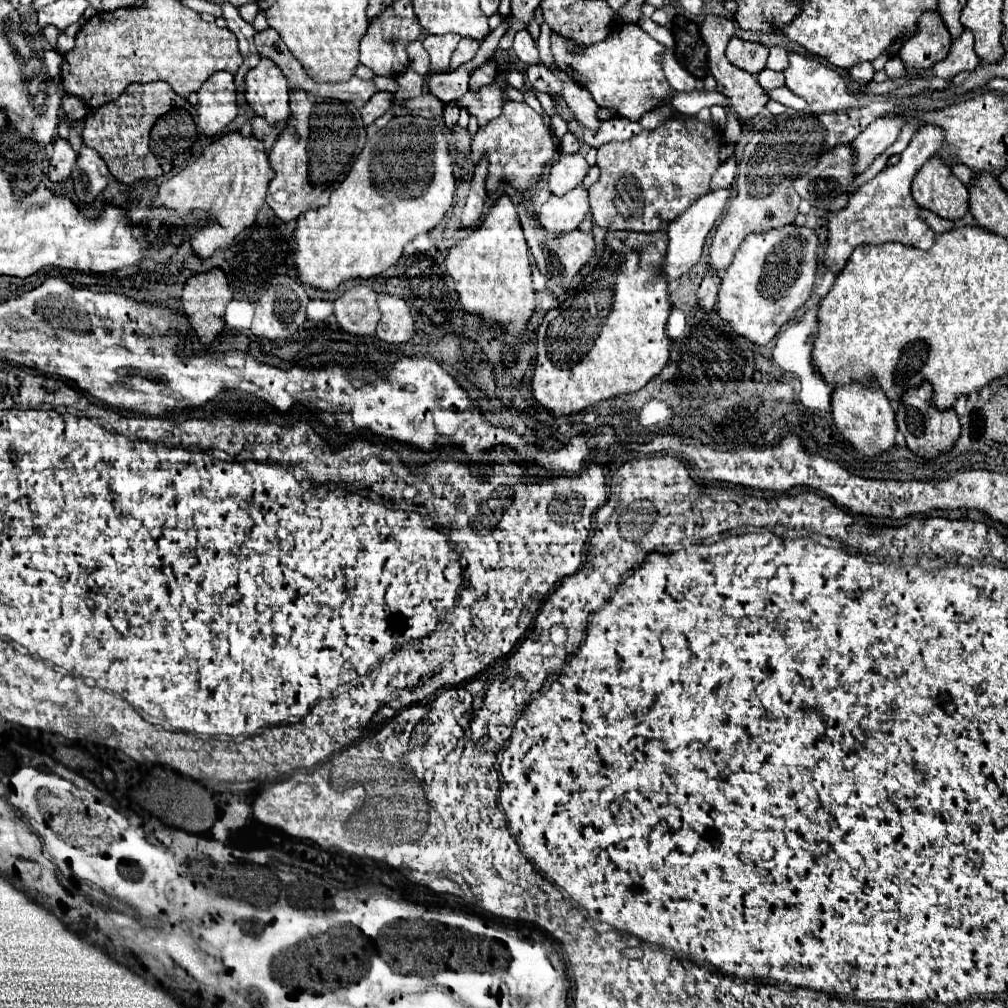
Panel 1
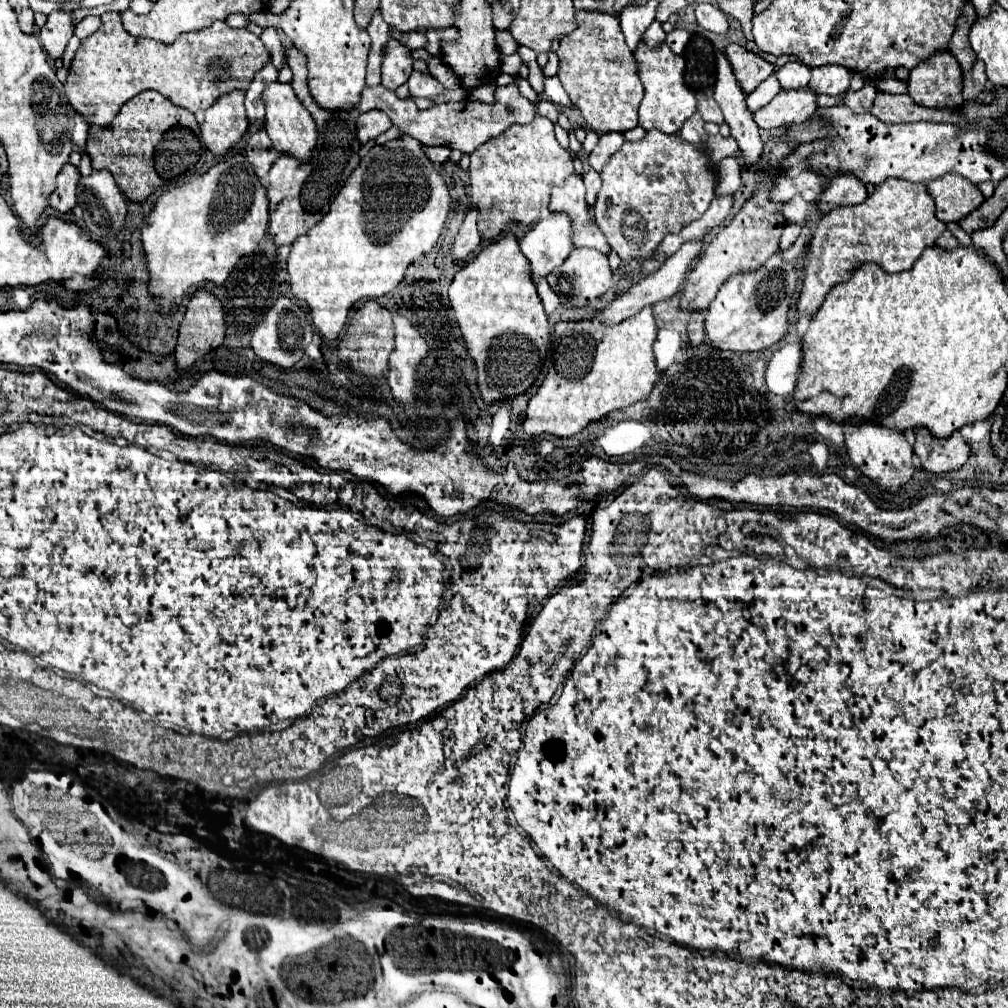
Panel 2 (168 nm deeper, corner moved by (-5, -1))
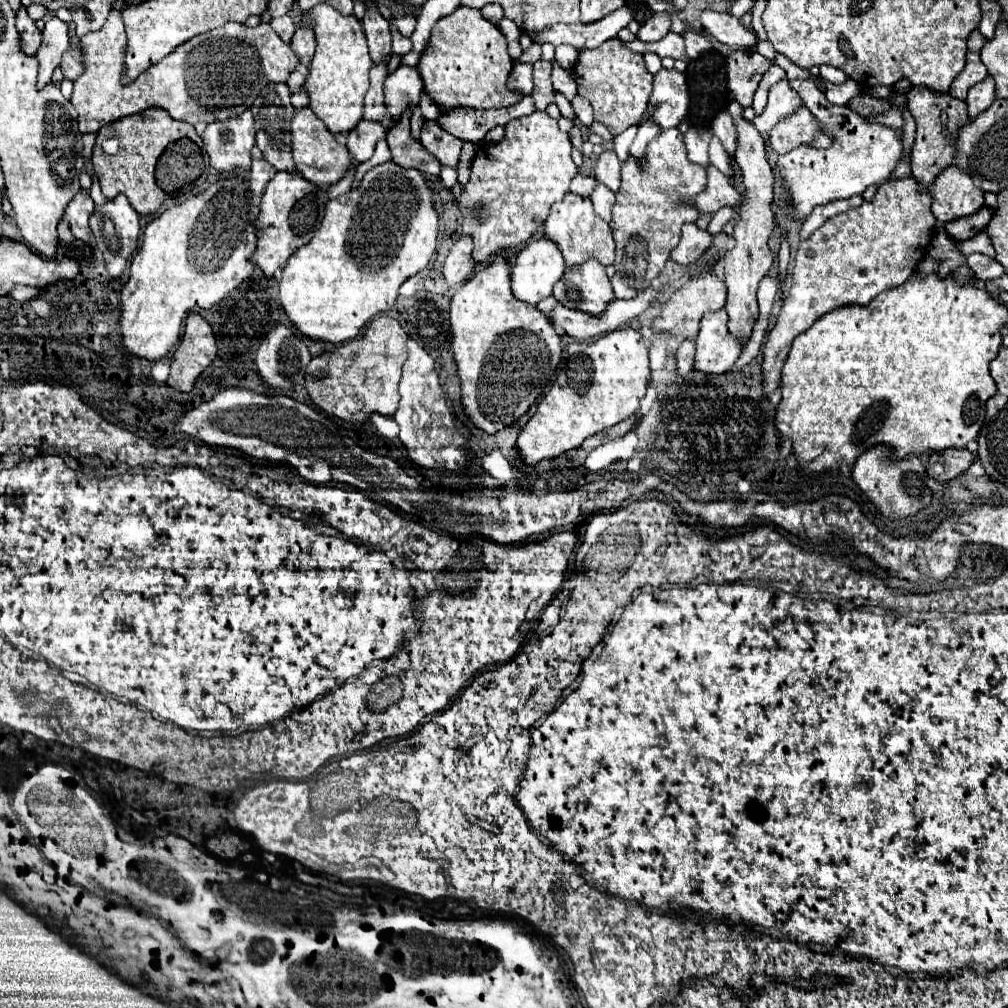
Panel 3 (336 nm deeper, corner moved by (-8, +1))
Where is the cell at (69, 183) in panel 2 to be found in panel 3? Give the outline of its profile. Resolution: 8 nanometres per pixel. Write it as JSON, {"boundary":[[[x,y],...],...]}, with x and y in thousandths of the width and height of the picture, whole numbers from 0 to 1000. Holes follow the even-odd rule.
{"boundary":[[[80,188],[68,200],[64,214],[63,214],[63,226],[68,226],[72,236],[84,240],[86,244],[90,244],[90,226],[88,226],[90,210],[94,210],[94,202],[92,202],[90,194],[84,188]]]}

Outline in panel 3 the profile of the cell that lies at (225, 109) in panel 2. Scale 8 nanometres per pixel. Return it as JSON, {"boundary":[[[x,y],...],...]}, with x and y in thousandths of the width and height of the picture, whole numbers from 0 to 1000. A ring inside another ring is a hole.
{"boundary":[[[243,109],[233,117],[205,123],[201,141],[207,161],[215,171],[247,169],[249,149],[253,145],[251,113]]]}

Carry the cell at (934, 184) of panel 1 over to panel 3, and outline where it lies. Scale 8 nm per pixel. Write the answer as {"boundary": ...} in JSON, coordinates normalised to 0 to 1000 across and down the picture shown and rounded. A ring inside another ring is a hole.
{"boundary":[[[939,165],[924,185],[926,214],[939,222],[943,218],[963,214],[975,206],[975,188],[971,188],[963,175],[947,165]]]}

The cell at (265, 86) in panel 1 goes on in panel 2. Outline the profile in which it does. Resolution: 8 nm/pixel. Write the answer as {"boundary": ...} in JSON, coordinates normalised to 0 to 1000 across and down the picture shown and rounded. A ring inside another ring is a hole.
{"boundary":[[[268,81],[262,87],[260,93],[260,101],[264,105],[264,131],[270,139],[270,145],[280,151],[280,153],[290,153],[294,157],[298,157],[300,161],[306,161],[310,155],[310,147],[313,145],[315,139],[315,131],[312,125],[312,119],[308,115],[308,111],[300,105],[300,101],[294,97],[290,85],[284,81]]]}

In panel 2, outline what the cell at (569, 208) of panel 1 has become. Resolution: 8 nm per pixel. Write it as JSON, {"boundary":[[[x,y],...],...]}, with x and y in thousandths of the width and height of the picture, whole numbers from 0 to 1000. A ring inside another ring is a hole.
{"boundary":[[[563,212],[536,216],[516,238],[516,248],[526,258],[530,278],[544,274],[567,248],[567,220],[563,220]]]}

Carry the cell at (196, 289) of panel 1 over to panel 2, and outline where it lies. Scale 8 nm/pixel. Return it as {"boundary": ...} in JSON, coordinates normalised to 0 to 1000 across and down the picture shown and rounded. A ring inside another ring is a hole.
{"boundary":[[[196,286],[192,290],[192,294],[188,296],[183,317],[179,321],[177,341],[175,341],[175,347],[173,347],[177,365],[183,367],[183,365],[190,363],[202,351],[214,347],[216,343],[220,343],[222,333],[224,333],[224,313],[222,313],[222,306],[218,304],[218,298],[214,296],[214,292],[210,292],[210,290],[202,288],[202,286]]]}

